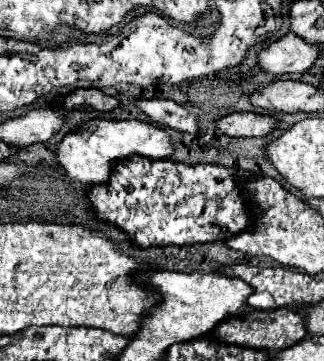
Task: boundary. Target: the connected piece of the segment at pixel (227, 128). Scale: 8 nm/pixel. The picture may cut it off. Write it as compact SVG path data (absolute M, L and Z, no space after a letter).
M234 112L216 120L216 126L226 136L266 136L272 132L276 120L264 114Z

